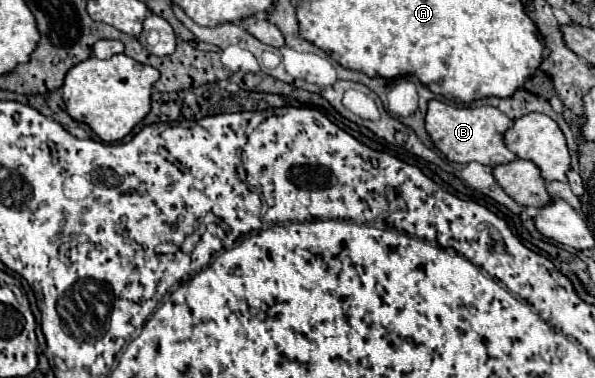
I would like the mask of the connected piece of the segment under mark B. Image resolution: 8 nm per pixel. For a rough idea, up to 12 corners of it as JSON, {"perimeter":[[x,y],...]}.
{"perimeter":[[429,102],[425,128],[447,160],[487,166],[517,156],[513,120],[493,106]]}

